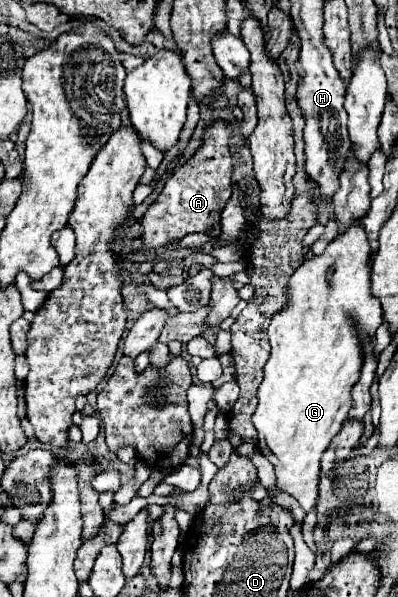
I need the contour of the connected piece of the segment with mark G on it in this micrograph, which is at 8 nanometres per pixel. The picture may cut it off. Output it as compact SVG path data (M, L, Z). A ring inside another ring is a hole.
M360 225L350 227L346 235L336 237L322 255L306 259L290 277L286 297L290 299L290 305L282 313L274 315L268 327L272 353L264 367L264 381L258 387L258 407L252 415L252 423L258 431L260 453L274 465L276 487L268 489L268 495L276 497L276 491L288 493L298 499L306 511L310 511L318 499L320 457L328 449L332 437L340 431L342 421L348 417L352 403L350 391L362 369L360 331L372 339L376 329L382 325L380 303L370 295L370 247L364 229ZM330 265L334 265L334 275L328 283L326 273Z

